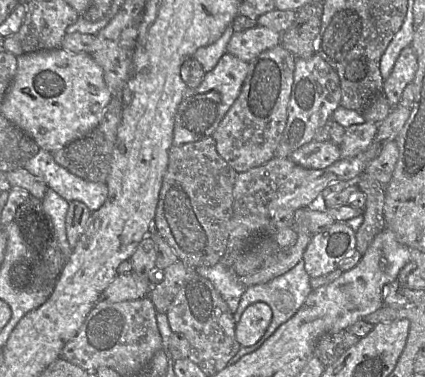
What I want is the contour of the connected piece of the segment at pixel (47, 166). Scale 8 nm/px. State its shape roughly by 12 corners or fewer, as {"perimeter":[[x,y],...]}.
{"perimeter":[[40,149],[24,168],[68,202],[91,212],[107,199],[106,183],[86,181]]}

